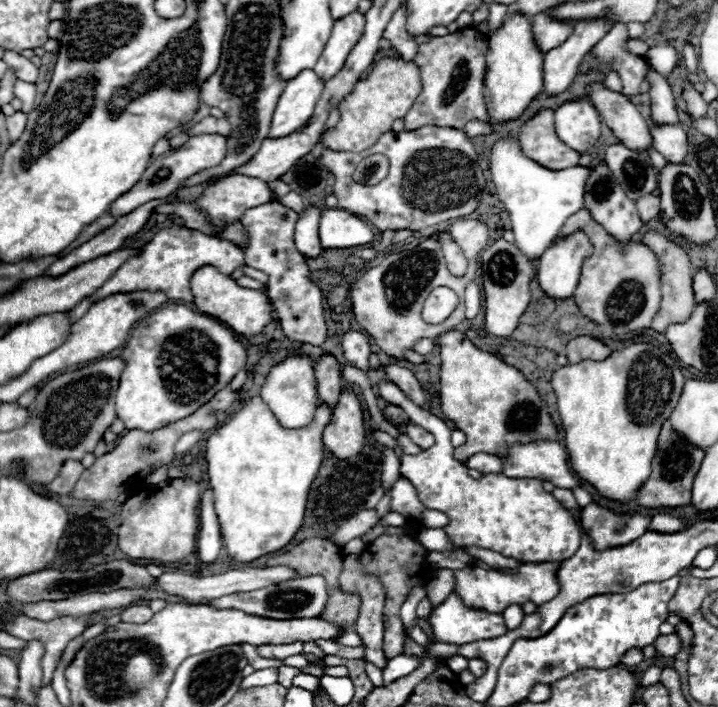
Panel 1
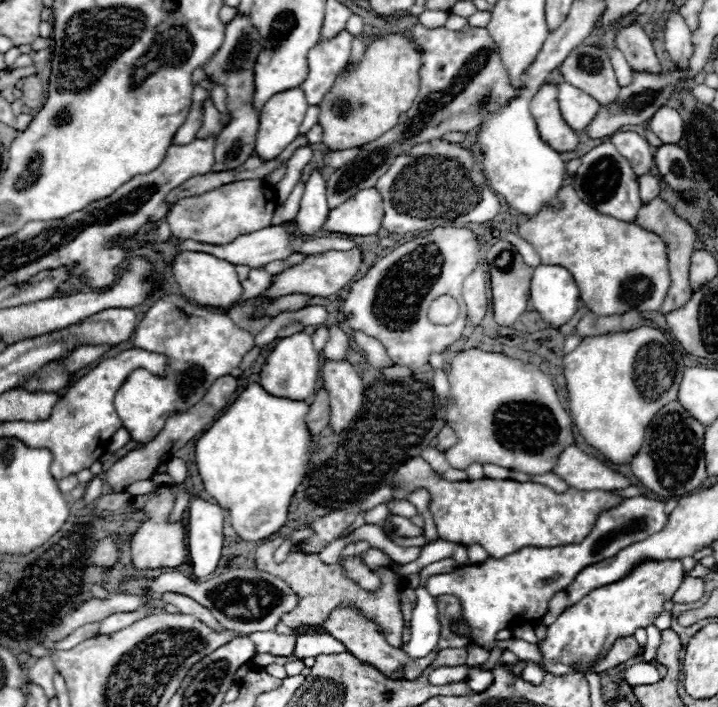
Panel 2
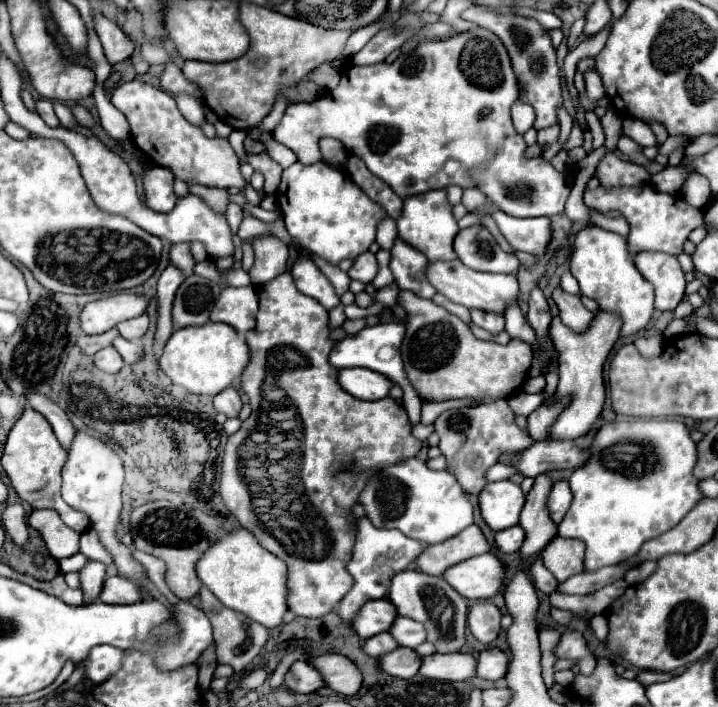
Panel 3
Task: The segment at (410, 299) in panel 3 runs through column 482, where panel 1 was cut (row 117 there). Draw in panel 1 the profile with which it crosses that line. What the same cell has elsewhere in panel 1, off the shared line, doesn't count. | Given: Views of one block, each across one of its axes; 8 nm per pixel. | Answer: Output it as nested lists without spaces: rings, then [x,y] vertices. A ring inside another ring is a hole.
[[[384,58],[376,62],[374,70],[354,86],[354,92],[340,104],[340,122],[326,130],[320,142],[330,150],[362,152],[376,144],[376,140],[392,130],[392,122],[404,118],[416,96],[420,94],[420,74],[414,62],[404,64],[402,58]]]

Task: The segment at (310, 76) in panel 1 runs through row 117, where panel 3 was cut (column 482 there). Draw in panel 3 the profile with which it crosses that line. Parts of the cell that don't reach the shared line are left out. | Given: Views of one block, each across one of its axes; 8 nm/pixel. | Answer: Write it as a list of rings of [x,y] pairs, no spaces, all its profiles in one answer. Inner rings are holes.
[[[460,260],[430,264],[428,266],[428,280],[440,294],[444,294],[454,304],[462,304],[470,310],[484,310],[484,312],[492,312],[492,314],[500,314],[500,316],[504,316],[508,304],[516,302],[518,294],[520,294],[516,278],[512,278],[508,274],[476,272],[472,268],[466,268]]]

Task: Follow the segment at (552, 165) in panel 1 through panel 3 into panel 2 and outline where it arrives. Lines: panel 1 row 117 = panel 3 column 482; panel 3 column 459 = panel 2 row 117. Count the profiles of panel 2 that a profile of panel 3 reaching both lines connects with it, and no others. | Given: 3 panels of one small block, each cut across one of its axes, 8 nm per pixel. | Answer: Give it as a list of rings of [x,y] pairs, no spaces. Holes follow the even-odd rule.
[[[554,84],[540,86],[538,94],[534,94],[530,112],[538,122],[538,130],[542,140],[554,146],[558,152],[568,152],[578,146],[578,134],[564,122],[558,106],[558,90]]]

